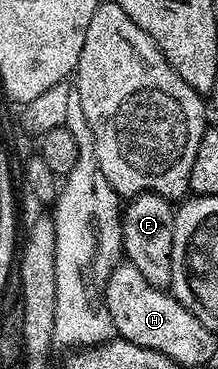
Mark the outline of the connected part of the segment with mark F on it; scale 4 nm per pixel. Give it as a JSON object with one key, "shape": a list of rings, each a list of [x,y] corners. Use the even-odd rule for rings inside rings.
{"shape":[[[145,193],[142,195],[133,195],[127,200],[126,206],[123,208],[120,216],[120,241],[122,244],[122,255],[127,262],[134,265],[134,269],[138,269],[138,273],[142,273],[142,277],[146,277],[146,281],[150,281],[150,285],[164,289],[172,282],[172,246],[174,245],[174,221],[176,220],[176,213],[173,204],[169,200],[164,199],[160,195],[153,195]]]}

